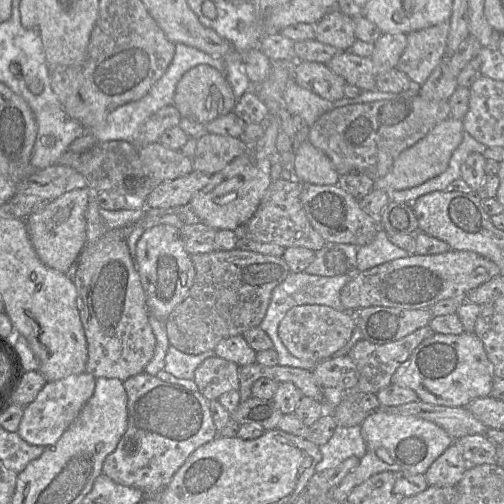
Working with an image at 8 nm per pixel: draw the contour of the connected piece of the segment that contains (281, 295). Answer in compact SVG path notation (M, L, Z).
M304 271L301 273L291 272L288 277L273 290L266 315L259 327L266 332L273 342L274 349L278 355L278 365L312 371L318 362L311 360L300 360L292 356L279 337L279 323L282 321L288 310L290 310L292 307L300 305L326 305L338 311L345 311L340 301L340 291L351 279L352 274L353 273L346 273L333 277L325 277L320 275L310 275Z

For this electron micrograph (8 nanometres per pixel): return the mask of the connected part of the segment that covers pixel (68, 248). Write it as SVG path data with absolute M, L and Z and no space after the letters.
M89 188L68 191L25 219L32 246L47 267L66 274L71 265L77 263L86 242L85 213L89 196Z

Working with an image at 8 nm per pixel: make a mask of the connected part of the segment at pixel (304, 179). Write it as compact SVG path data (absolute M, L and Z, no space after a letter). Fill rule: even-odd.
M305 140L295 153L294 171L301 183L336 185L339 174L329 157Z

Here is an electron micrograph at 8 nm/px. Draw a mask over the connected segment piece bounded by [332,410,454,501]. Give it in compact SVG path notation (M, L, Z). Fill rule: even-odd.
M375 410L360 424L360 428L367 451L359 460L357 467L332 488L332 497L337 501L347 500L354 487L382 471L392 471L396 474L424 474L432 462L454 442L454 438L437 424L412 415Z

